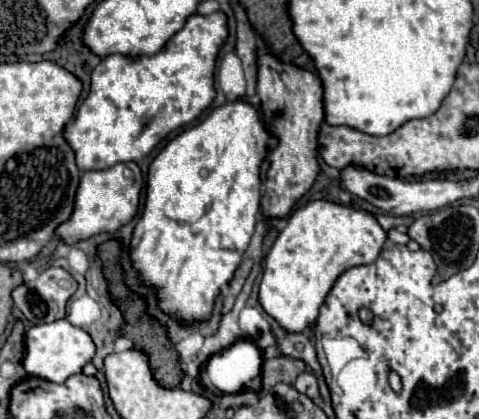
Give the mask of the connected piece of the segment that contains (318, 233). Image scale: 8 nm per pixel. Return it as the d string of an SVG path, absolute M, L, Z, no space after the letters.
M312 200L298 208L286 228L278 234L260 282L260 304L288 332L302 332L316 322L320 306L336 278L360 264L378 258L388 240L388 232L372 212L338 204L332 200Z

